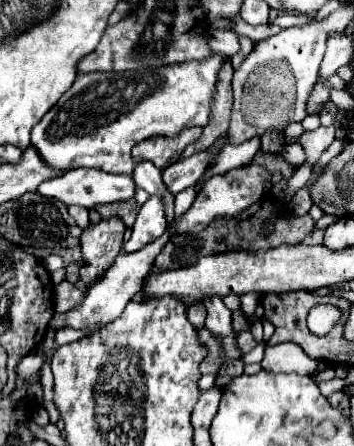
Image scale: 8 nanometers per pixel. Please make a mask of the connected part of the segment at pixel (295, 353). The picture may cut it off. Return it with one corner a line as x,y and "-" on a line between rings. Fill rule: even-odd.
281,343
275,347
265,347
265,357
261,361
263,369
271,373
307,373
315,371
315,361
311,361
293,343

